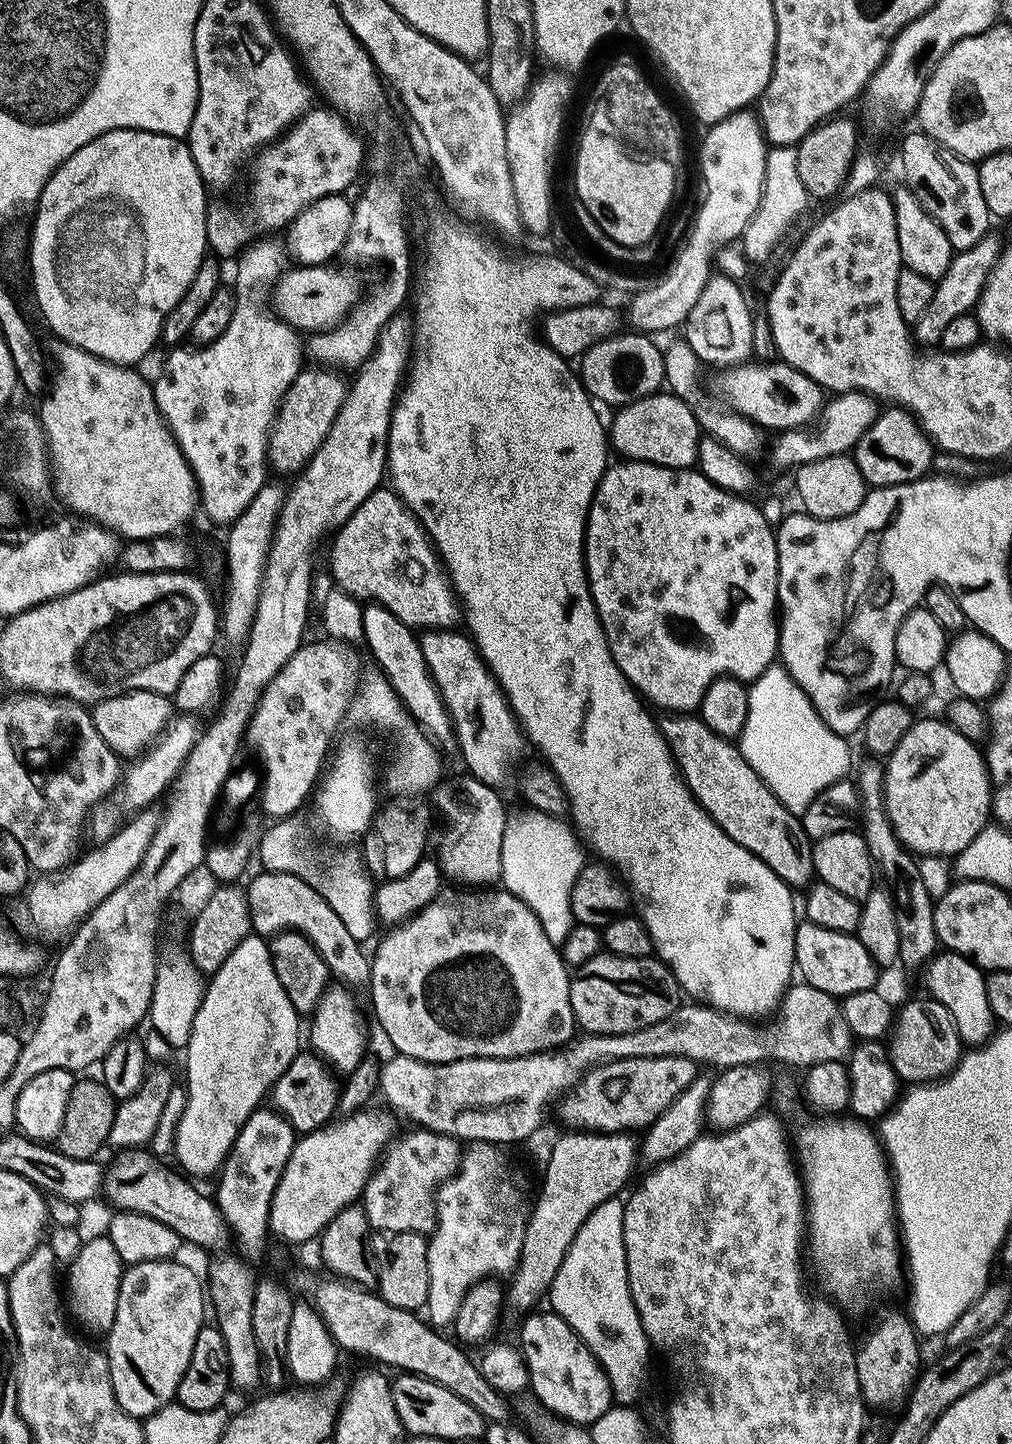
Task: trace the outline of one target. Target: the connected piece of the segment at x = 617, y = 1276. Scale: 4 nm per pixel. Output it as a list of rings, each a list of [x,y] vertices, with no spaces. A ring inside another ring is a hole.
[[[621,1199],[607,1200],[591,1212],[586,1222],[579,1227],[549,1288],[548,1302],[551,1309],[559,1314],[571,1328],[580,1335],[580,1340],[591,1350],[608,1374],[611,1382],[612,1399],[619,1405],[636,1404],[642,1394],[648,1354],[652,1352],[648,1336],[642,1330],[637,1307],[629,1290],[626,1270],[624,1242],[624,1206]]]

